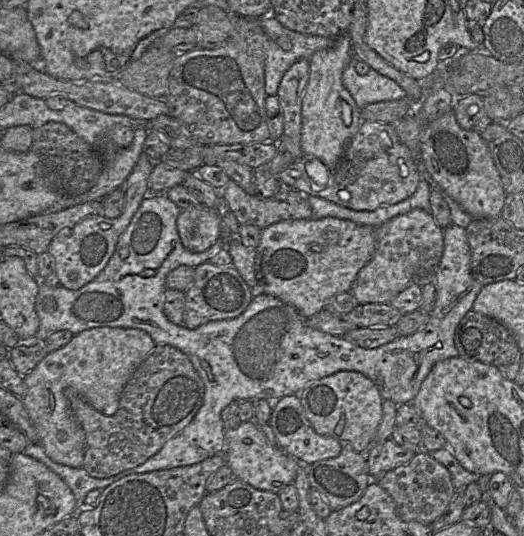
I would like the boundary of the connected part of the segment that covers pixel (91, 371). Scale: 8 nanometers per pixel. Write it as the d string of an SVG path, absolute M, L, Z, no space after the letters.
M91 328L74 335L64 347L48 353L24 376L25 393L22 401L49 458L65 466L83 467L86 436L71 412L64 389L76 389L86 403L100 413L112 416L118 409L127 382L155 346L151 336L140 329Z

